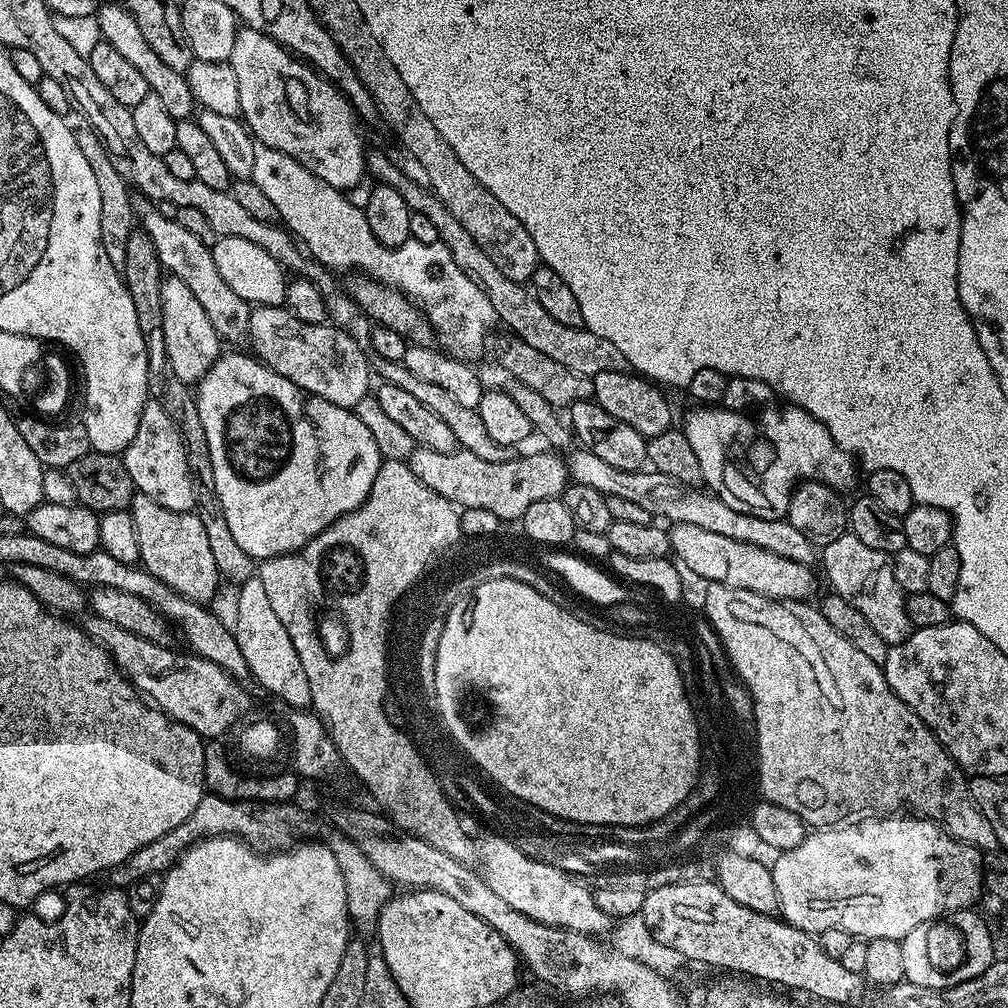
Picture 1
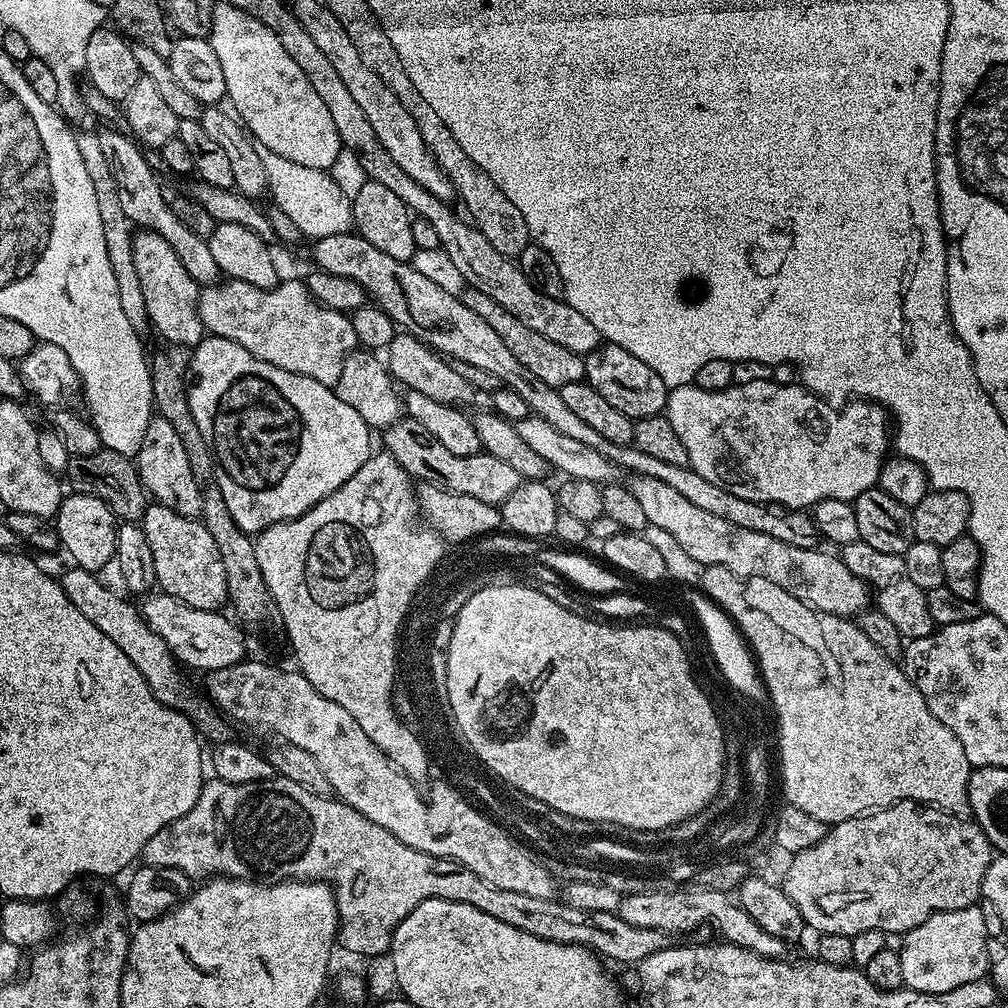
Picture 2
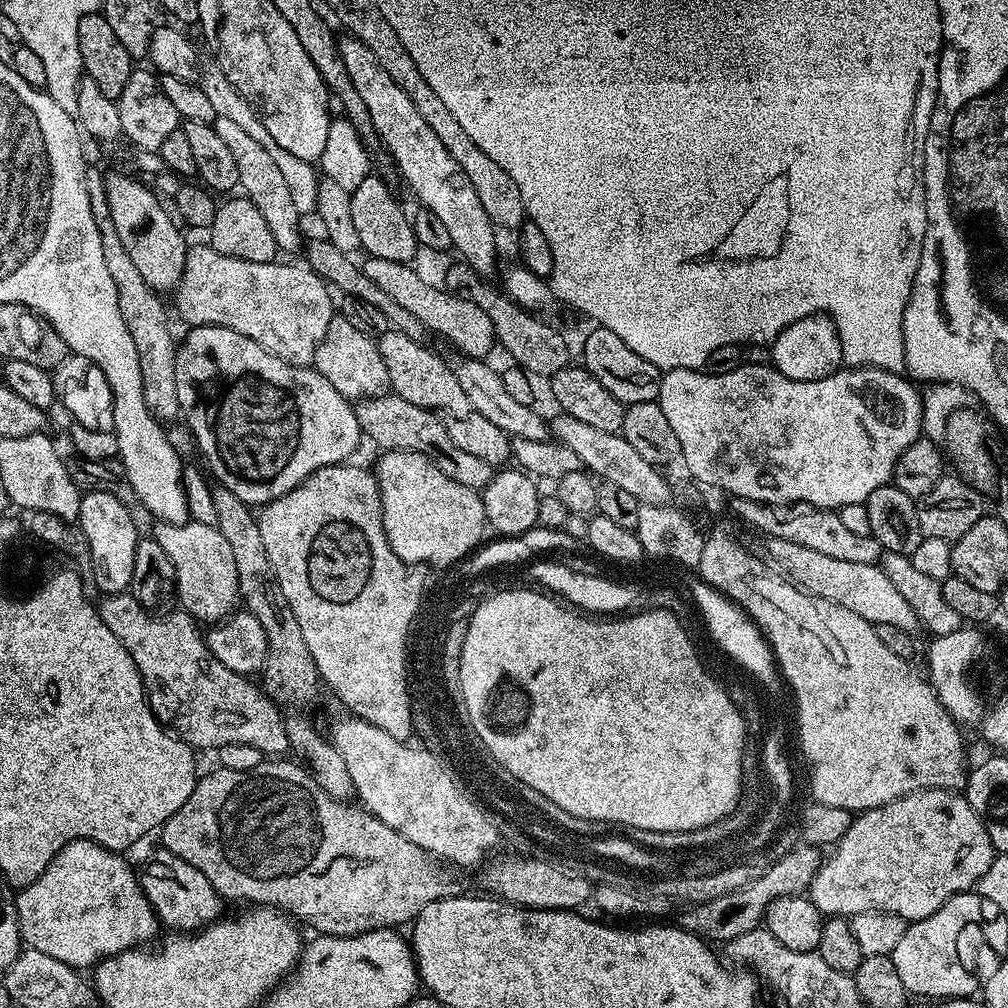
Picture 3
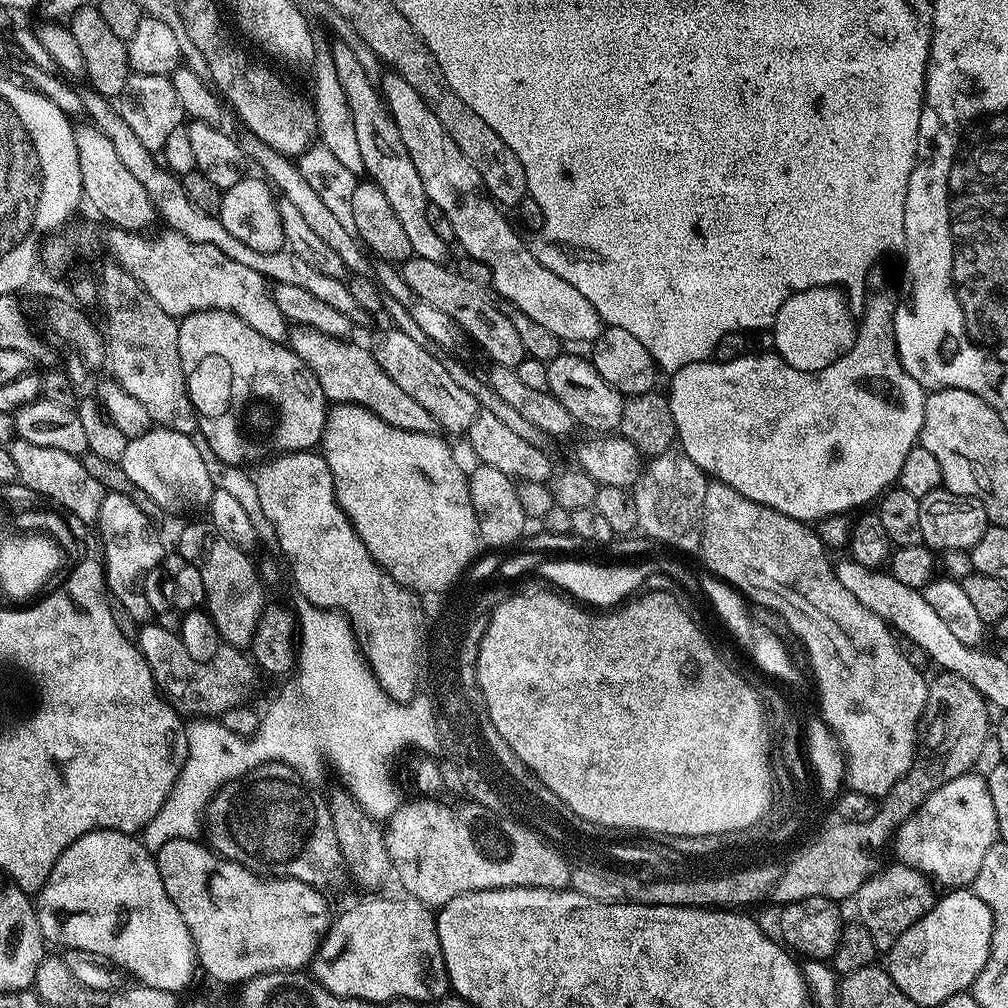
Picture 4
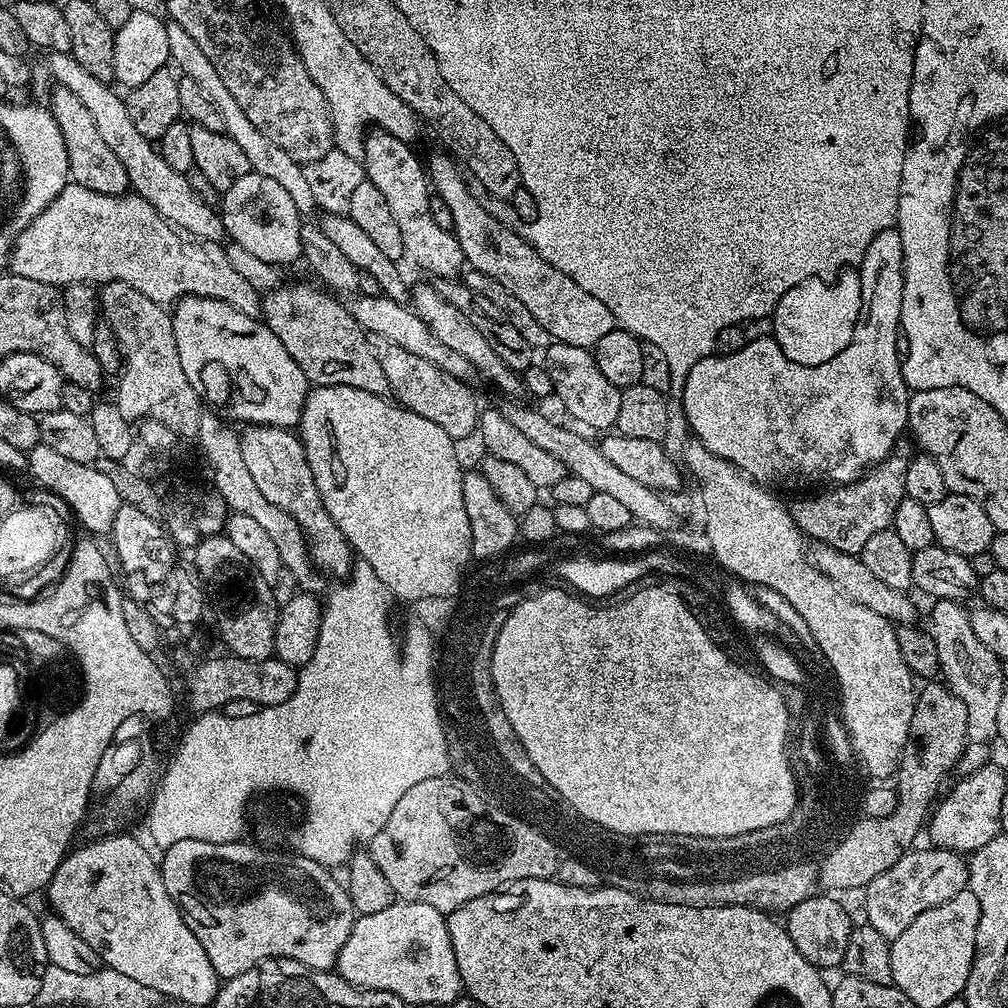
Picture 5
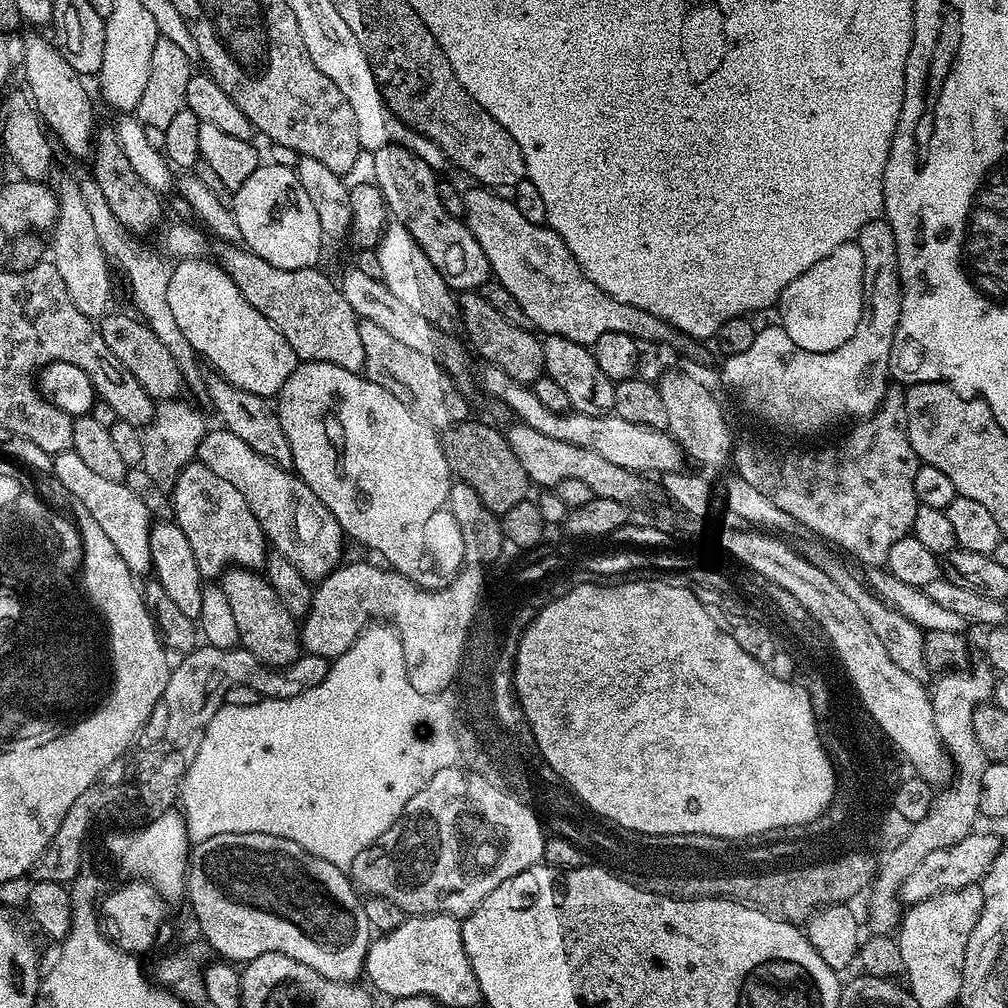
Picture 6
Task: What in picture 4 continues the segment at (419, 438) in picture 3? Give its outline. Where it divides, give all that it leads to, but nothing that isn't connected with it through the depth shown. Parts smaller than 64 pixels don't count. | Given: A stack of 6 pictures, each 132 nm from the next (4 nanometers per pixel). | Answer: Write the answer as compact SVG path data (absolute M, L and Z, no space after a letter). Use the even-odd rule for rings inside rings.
M296 326L289 331L287 343L292 352L310 366L314 378L318 378L318 386L322 386L324 397L333 405L357 404L374 413L382 422L396 426L398 430L411 432L435 433L438 425L434 414L429 414L419 402L414 402L410 394L405 394L378 366L367 347L359 348L356 344L348 343L345 339L326 336L312 328Z

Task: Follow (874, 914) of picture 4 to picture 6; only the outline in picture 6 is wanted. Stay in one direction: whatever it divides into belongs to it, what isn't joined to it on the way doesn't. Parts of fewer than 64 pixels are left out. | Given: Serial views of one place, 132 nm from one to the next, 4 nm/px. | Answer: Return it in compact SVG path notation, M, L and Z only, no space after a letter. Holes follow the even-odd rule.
M974 830L962 842L958 842L949 848L934 850L934 854L928 854L925 861L906 878L906 882L900 888L899 899L905 905L911 906L918 902L926 902L926 898L934 898L943 892L950 890L962 890L962 886L980 884L984 875L990 870L994 858L1003 848L1003 841L992 832L980 832Z

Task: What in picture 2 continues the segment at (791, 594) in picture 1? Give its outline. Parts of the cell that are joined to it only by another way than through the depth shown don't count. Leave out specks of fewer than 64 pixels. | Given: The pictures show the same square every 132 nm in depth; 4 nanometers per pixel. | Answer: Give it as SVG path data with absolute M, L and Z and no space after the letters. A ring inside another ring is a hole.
M640 476L630 484L632 493L638 498L649 525L661 527L690 554L695 561L704 564L726 566L735 576L747 578L757 576L782 586L786 594L794 594L798 602L810 606L819 612L829 612L835 616L856 618L870 604L870 589L863 580L859 580L844 565L839 555L831 556L828 552L818 552L813 548L799 548L787 545L778 538L755 530L744 530L734 526L707 510L700 510L693 502L678 494L666 482L654 477Z

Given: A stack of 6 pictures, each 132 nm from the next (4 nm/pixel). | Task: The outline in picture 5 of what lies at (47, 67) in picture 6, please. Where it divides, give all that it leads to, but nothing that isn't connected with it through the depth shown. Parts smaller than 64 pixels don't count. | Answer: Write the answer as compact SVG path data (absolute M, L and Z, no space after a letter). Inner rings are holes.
M53 87L52 97L46 101L54 122L58 122L58 130L62 130L62 138L66 142L68 155L68 175L71 183L86 186L86 190L94 190L107 196L123 196L129 191L126 169L118 160L109 144L102 138L89 107L78 95L68 88Z

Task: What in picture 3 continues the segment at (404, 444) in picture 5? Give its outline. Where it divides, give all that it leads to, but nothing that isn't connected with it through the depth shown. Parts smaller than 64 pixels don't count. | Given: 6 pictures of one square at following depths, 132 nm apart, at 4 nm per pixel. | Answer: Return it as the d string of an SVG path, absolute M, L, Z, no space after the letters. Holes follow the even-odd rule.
M388 450L374 467L374 475L380 487L382 502L382 522L386 530L386 538L399 557L407 558L409 562L426 562L426 558L436 558L434 548L434 528L442 528L442 512L484 512L484 498L477 489L462 486L462 482L454 482L428 456L423 456L410 450Z

